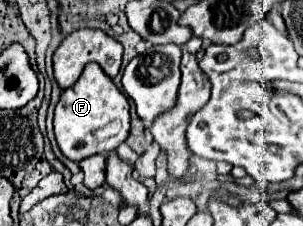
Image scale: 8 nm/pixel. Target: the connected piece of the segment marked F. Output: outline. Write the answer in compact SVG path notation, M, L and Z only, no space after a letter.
M87 64L79 80L61 92L61 100L55 106L53 126L57 144L69 160L81 162L95 154L107 154L129 136L129 102L99 64Z

